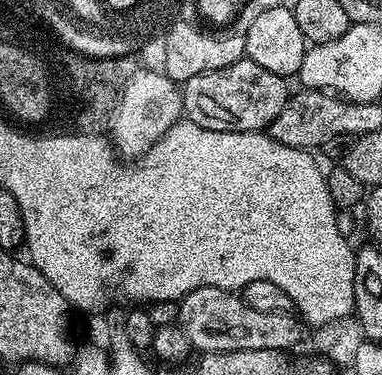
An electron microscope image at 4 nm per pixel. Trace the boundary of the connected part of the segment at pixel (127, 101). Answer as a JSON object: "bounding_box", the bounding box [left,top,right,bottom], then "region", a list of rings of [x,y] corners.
{"bounding_box":[113,68,183,160],"region":[[[140,68],[132,80],[128,80],[115,109],[120,116],[115,119],[116,140],[113,147],[121,157],[123,154],[123,159],[133,160],[148,153],[166,135],[168,128],[172,128],[183,117],[182,92],[179,83],[173,82],[161,69]]]}

